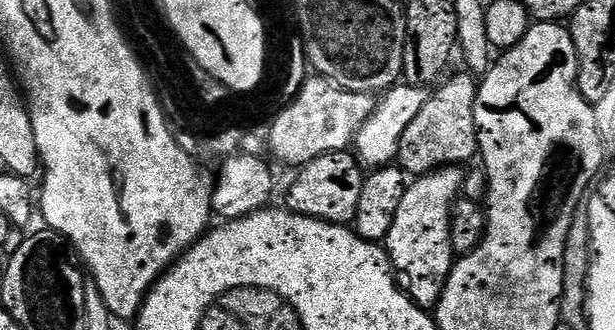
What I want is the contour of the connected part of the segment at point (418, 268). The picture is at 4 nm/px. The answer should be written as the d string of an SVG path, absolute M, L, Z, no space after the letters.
M456 166L443 167L430 175L414 178L383 241L392 270L405 274L404 286L409 298L426 309L436 308L441 300L443 284L453 271L455 255L451 233L455 204L459 199L457 194L461 191L461 175L457 171L460 170Z

